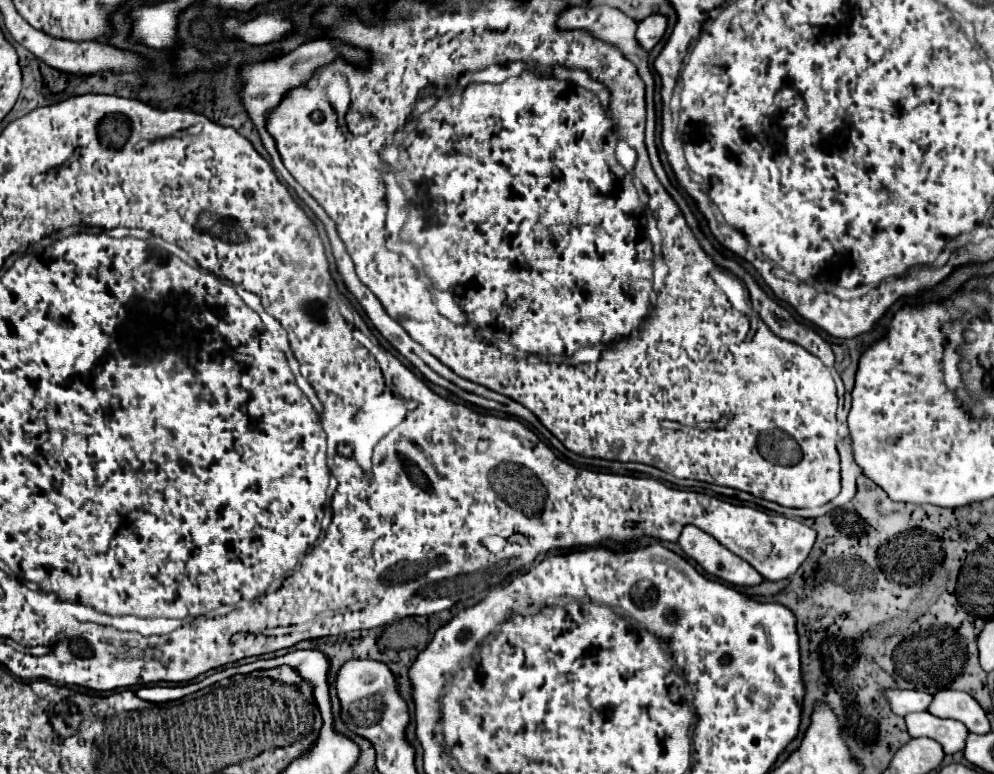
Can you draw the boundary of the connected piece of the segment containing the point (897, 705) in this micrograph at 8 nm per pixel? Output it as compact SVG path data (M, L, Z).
M888 690L886 696L888 696L892 712L896 712L898 716L910 714L908 710L900 710L900 708L920 708L918 712L928 710L928 706L934 700L932 694L920 692L920 690Z

